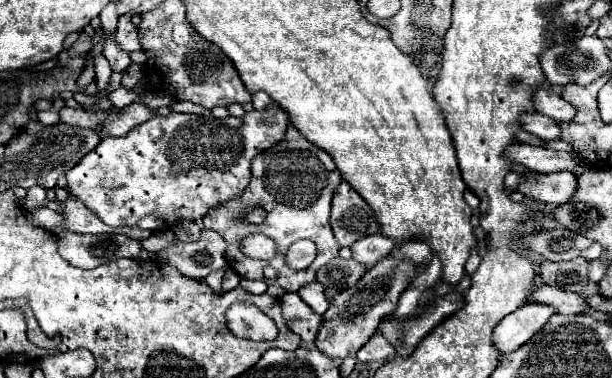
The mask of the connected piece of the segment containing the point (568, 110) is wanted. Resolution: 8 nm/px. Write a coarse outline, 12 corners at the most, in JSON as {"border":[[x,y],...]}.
{"border":[[550,87],[534,93],[538,113],[562,121],[574,119],[574,105]]}

